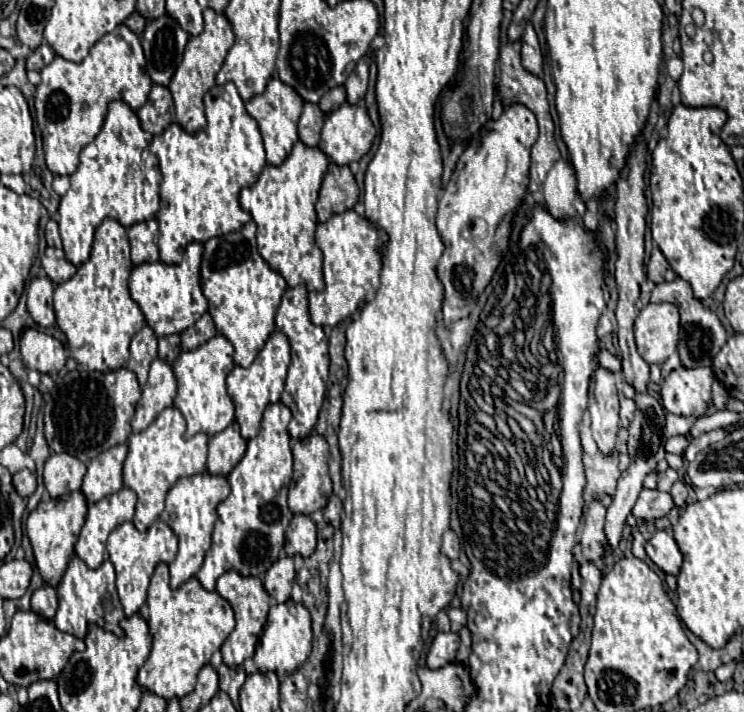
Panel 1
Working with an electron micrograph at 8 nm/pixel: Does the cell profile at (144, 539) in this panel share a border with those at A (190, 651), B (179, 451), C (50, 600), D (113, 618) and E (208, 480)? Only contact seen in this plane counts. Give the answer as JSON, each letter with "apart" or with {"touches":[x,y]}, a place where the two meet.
{"A":{"touches":[149,582]},"B":{"touches":[144,530]},"C":"apart","D":{"touches":[116,588]},"E":{"touches":[176,537]}}

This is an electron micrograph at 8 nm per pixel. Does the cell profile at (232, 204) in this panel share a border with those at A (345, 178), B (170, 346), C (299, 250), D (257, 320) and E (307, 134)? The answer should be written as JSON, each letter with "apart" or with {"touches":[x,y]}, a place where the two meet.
{"A":"apart","B":"apart","C":{"touches":[245,187]},"D":{"touches":[228,232]},"E":"apart"}

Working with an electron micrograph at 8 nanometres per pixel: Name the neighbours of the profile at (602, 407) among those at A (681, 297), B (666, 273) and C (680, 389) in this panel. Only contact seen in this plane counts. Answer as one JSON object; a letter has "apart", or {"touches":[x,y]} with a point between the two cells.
{"A":"apart","B":"apart","C":"apart"}

